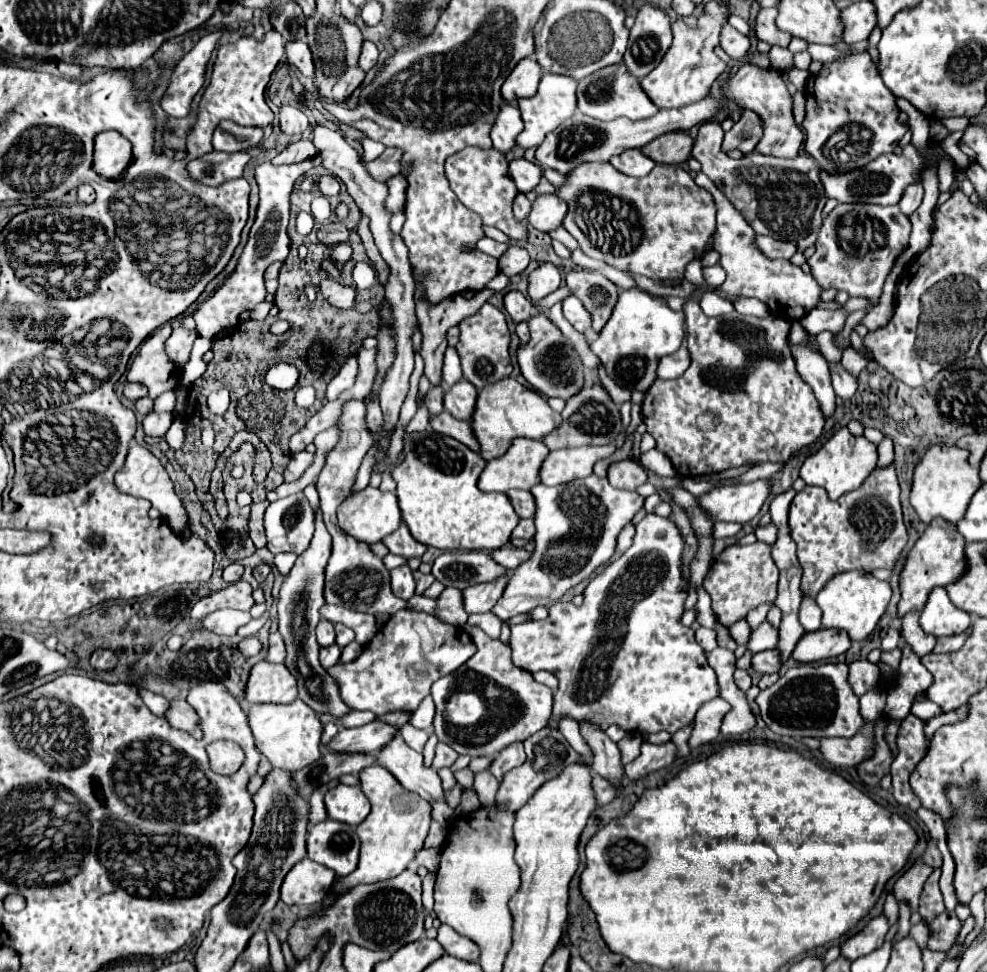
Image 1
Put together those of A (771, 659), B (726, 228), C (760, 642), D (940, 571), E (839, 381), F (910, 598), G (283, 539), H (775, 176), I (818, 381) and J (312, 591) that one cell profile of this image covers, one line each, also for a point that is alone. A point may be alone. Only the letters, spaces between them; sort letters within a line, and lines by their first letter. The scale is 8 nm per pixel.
A
B
C
D F
E
G
H
I
J

